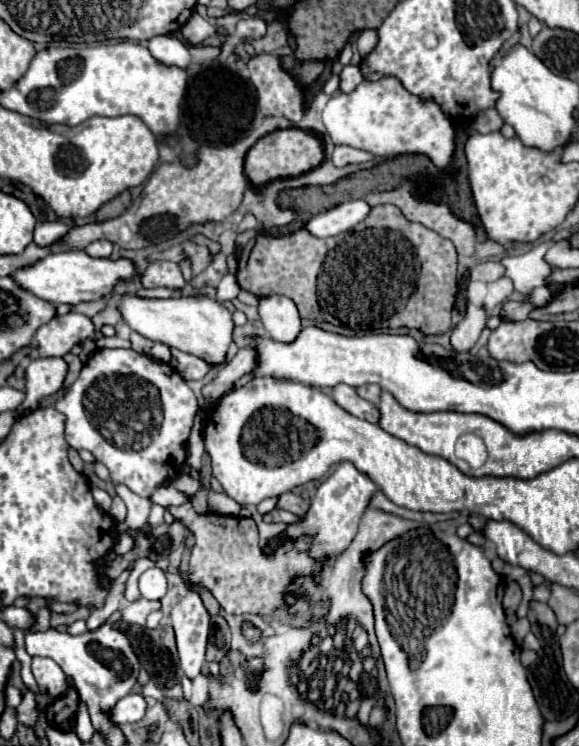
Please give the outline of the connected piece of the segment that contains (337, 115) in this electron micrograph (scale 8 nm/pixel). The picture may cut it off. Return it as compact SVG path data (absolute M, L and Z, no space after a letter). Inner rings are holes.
M363 77L353 91L337 91L323 109L323 125L333 145L355 147L377 157L423 153L441 171L449 169L455 151L455 131L443 109L431 99L409 93L397 77L379 77L377 81Z

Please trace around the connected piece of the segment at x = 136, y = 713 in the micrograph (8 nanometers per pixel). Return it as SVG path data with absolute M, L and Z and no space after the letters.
M129 693L123 697L115 707L113 707L113 721L123 725L123 723L135 723L145 717L147 711L147 701L139 693Z

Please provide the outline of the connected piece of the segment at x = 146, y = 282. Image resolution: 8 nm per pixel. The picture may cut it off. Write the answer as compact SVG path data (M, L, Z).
M153 261L149 267L141 273L141 285L145 289L153 287L169 287L169 289L181 289L185 285L185 279L181 275L181 269L177 263L167 261Z

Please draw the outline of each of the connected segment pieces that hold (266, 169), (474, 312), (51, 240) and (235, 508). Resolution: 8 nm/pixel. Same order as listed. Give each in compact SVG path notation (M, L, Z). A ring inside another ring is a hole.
M277 129L263 135L247 153L245 157L245 175L255 185L261 187L271 179L279 177L297 177L311 169L315 169L323 161L323 145L321 139L303 129Z
M467 303L467 311L465 311L465 317L457 323L457 327L451 331L451 345L455 351L469 351L481 331L485 329L485 323L487 323L487 309L485 307L475 307L471 303Z
M61 219L55 221L41 221L37 223L35 231L33 231L33 243L39 247L51 247L59 241L63 241L63 237L69 233L69 225L65 225Z
M209 489L207 493L207 509L215 511L219 515L233 515L237 517L241 511L241 505L237 501L233 501L231 497L227 497L225 493L215 493Z

